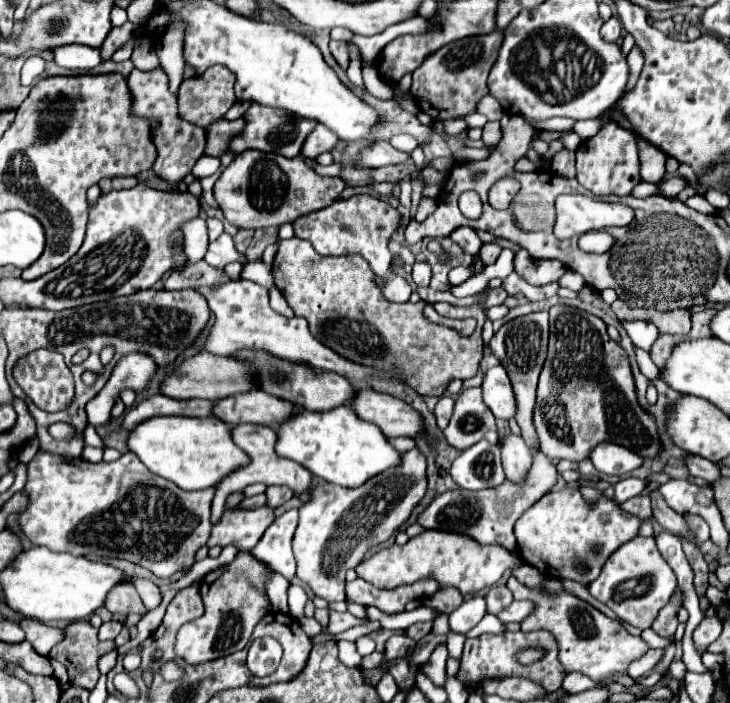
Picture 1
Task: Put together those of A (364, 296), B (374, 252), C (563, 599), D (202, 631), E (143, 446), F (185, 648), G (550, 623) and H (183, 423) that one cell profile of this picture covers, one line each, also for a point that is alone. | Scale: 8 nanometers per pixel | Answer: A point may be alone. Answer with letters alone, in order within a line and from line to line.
A
B
C G
D F
E H

